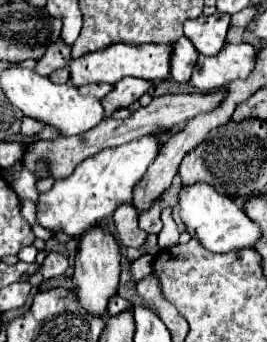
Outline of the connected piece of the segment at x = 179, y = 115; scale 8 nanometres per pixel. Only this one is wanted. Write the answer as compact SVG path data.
M220 90L220 92L196 92L196 94L168 94L168 96L160 96L160 98L154 98L148 106L144 108L138 108L130 118L126 120L114 120L114 118L108 118L108 120L102 120L96 128L84 132L84 136L60 136L58 140L40 140L36 142L34 146L30 146L26 150L26 156L24 156L24 164L34 172L34 164L38 160L46 160L48 166L50 166L50 172L52 172L52 178L56 180L62 180L66 176L70 176L74 172L74 168L86 160L88 156L108 148L108 146L118 146L118 144L124 144L124 142L130 142L130 140L136 140L144 134L150 134L154 132L156 128L172 128L172 126L180 126L192 118L196 118L198 114L204 114L204 112L210 112L212 108L218 108L222 102L224 102L224 96L226 96L226 90Z

